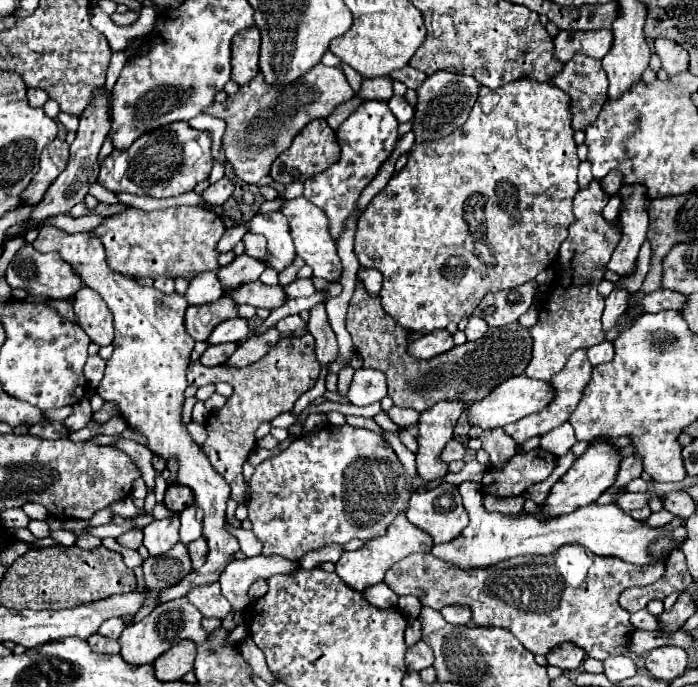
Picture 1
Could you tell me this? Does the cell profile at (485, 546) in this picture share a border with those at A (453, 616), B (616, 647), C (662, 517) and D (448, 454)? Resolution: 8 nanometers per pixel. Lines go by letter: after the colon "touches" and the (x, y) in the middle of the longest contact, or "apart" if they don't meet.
A: apart
B: touches (539, 556)
C: touches (650, 526)
D: apart

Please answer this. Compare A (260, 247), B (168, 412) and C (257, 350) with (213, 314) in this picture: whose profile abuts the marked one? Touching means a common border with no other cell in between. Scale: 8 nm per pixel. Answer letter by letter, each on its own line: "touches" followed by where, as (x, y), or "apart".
A: apart
B: touches (184, 326)
C: apart

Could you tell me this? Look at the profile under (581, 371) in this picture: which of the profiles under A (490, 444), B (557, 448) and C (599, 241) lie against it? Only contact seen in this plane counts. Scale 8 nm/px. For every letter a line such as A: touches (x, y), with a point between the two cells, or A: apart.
A: touches (510, 436)
B: touches (554, 428)
C: touches (567, 361)

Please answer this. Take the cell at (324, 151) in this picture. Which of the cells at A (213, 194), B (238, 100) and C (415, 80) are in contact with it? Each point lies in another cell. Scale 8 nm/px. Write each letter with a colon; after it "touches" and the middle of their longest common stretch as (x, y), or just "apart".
A: apart
B: touches (292, 140)
C: apart

